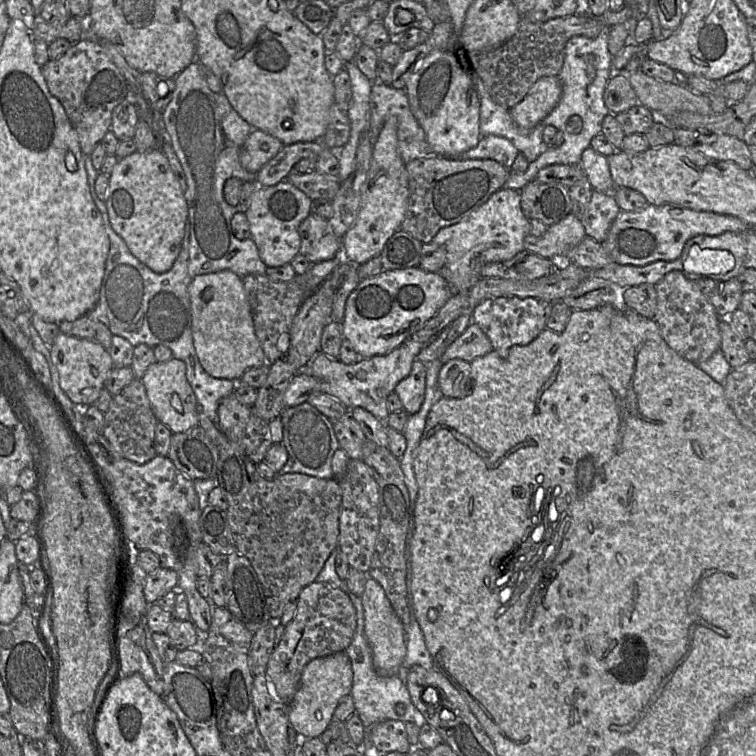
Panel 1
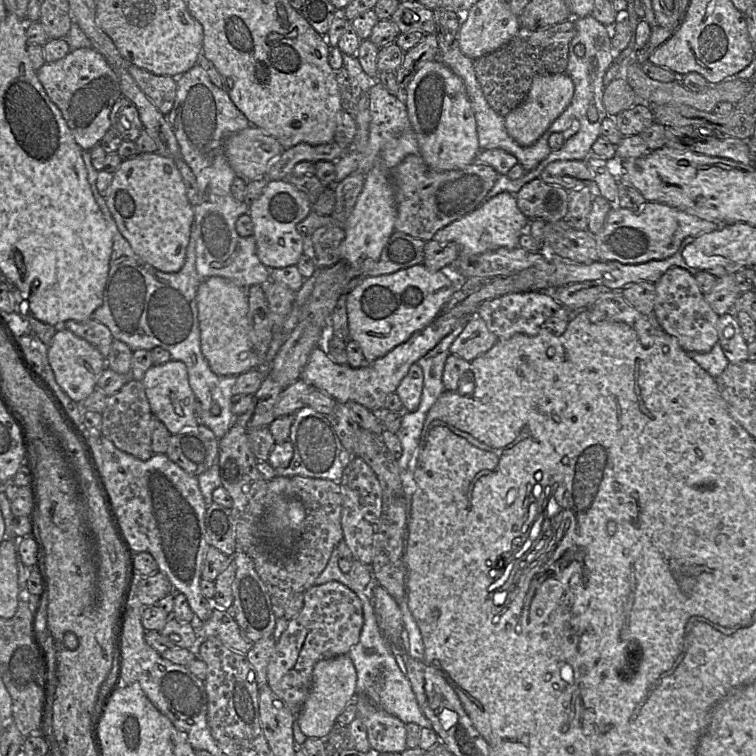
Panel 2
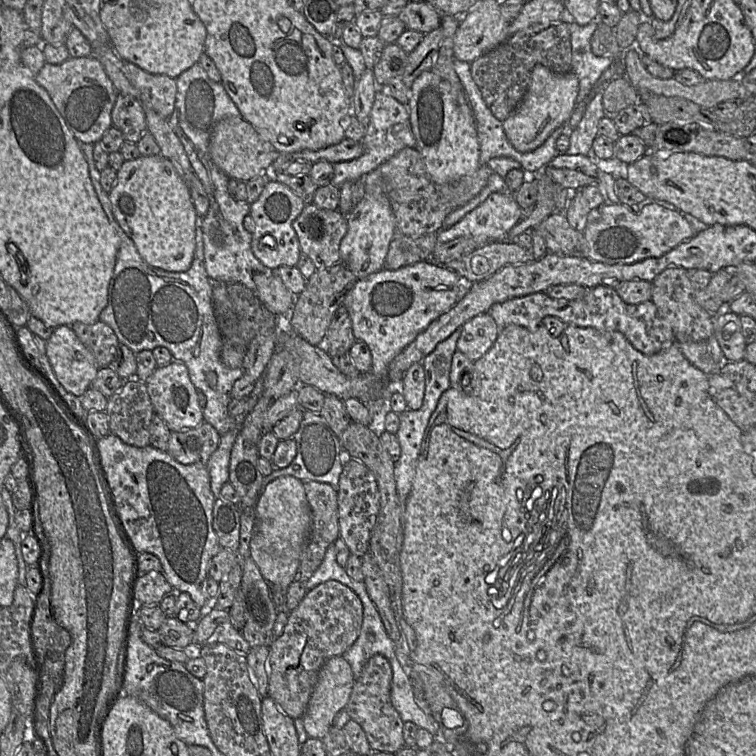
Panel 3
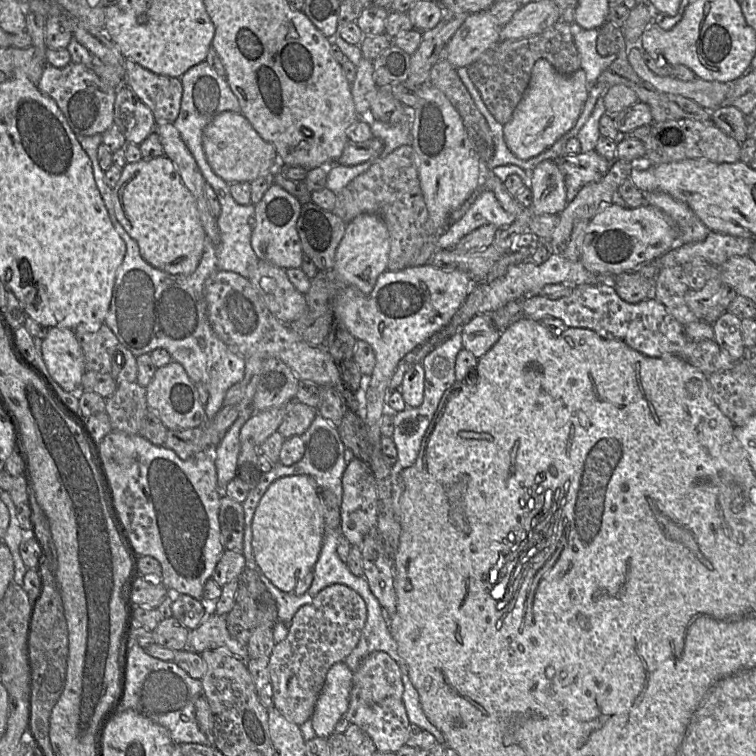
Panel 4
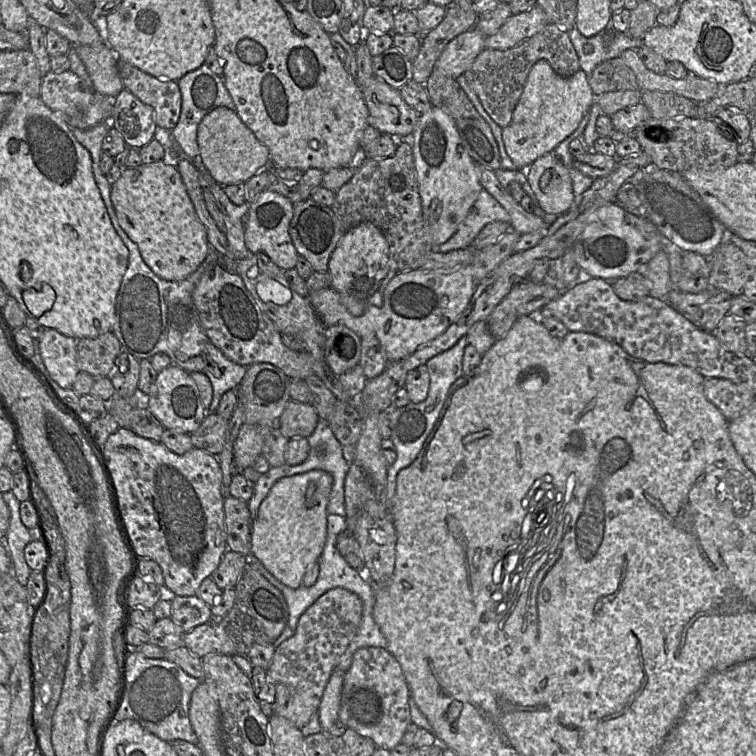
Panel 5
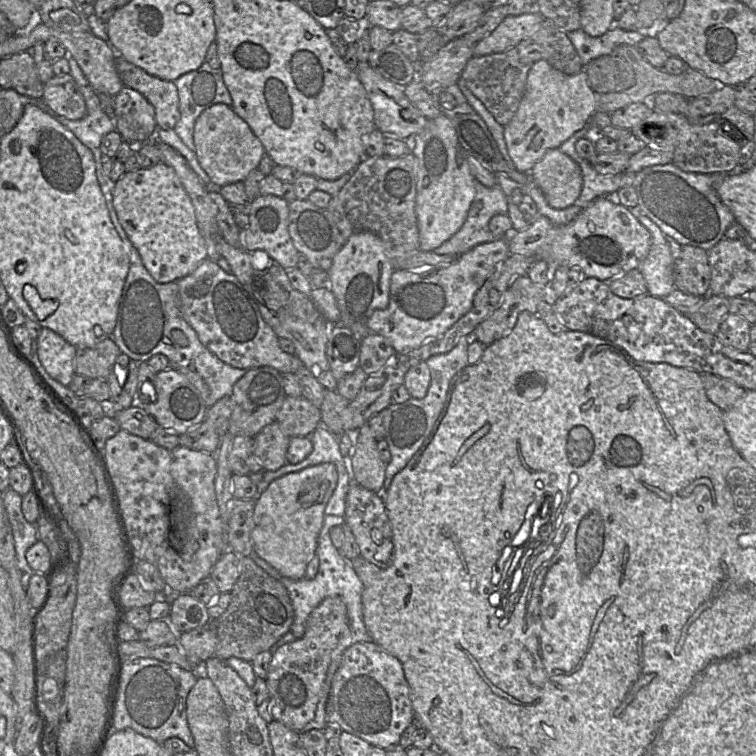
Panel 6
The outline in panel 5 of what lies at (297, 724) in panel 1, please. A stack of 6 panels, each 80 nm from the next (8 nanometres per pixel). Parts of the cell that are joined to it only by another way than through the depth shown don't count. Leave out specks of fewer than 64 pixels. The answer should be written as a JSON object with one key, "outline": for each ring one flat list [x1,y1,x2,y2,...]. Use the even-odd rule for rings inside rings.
{"outline":[[335,669,324,689,317,711,323,732,328,732,339,720,338,713,340,709,344,675,344,671]]}

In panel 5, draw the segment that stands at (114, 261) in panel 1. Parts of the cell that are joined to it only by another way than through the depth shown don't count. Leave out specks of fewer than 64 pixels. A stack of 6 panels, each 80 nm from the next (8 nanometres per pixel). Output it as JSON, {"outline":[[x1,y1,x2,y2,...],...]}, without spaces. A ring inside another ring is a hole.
{"outline":[[111,120,100,122,88,129,70,127,76,139,90,152,92,170,96,184,101,192,110,220,115,231,128,249,128,265,123,275,116,297,114,323,111,332,119,340,122,351,127,351,138,361,150,359,154,354,163,352,169,356,171,363,188,373,200,372,208,377,212,386,212,400,208,413,216,411,222,395,237,389,247,367,229,360,205,334,193,303,193,291,206,267,210,264,223,264,223,256,209,247,208,254,201,265,186,278,167,281,157,276,144,262,139,248,121,228,111,201,112,185,100,168,102,141,111,128]]}

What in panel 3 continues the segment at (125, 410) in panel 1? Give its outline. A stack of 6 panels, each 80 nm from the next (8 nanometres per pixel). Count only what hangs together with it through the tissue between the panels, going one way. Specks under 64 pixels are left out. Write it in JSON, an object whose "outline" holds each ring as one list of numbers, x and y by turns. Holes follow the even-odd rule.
{"outline":[[135,376,125,380,122,387,108,398,105,413,110,434,131,446,143,448,150,445,149,426,155,412,144,382]]}

